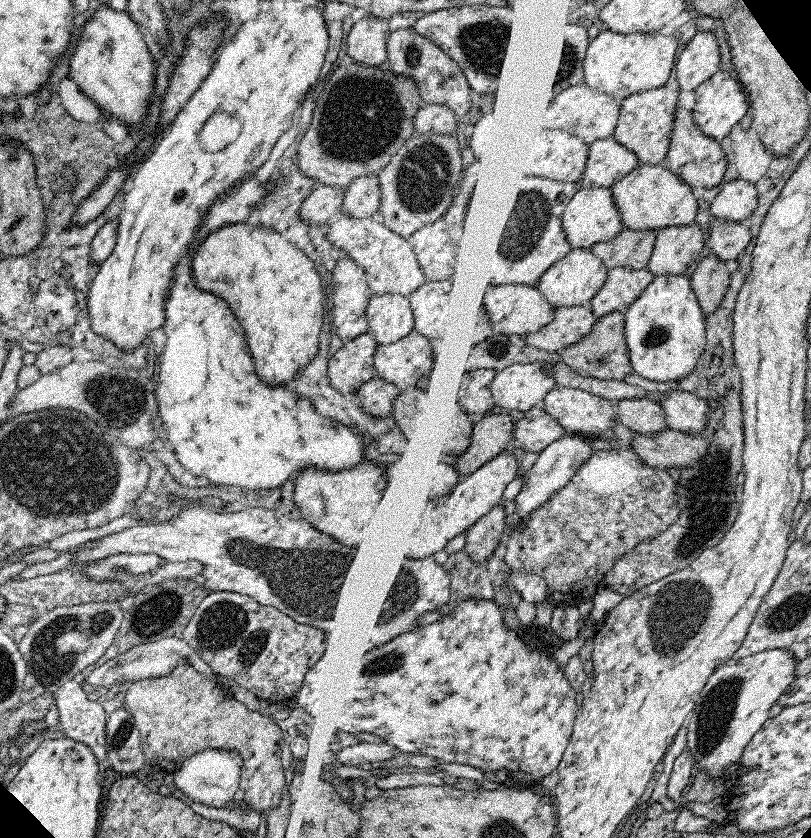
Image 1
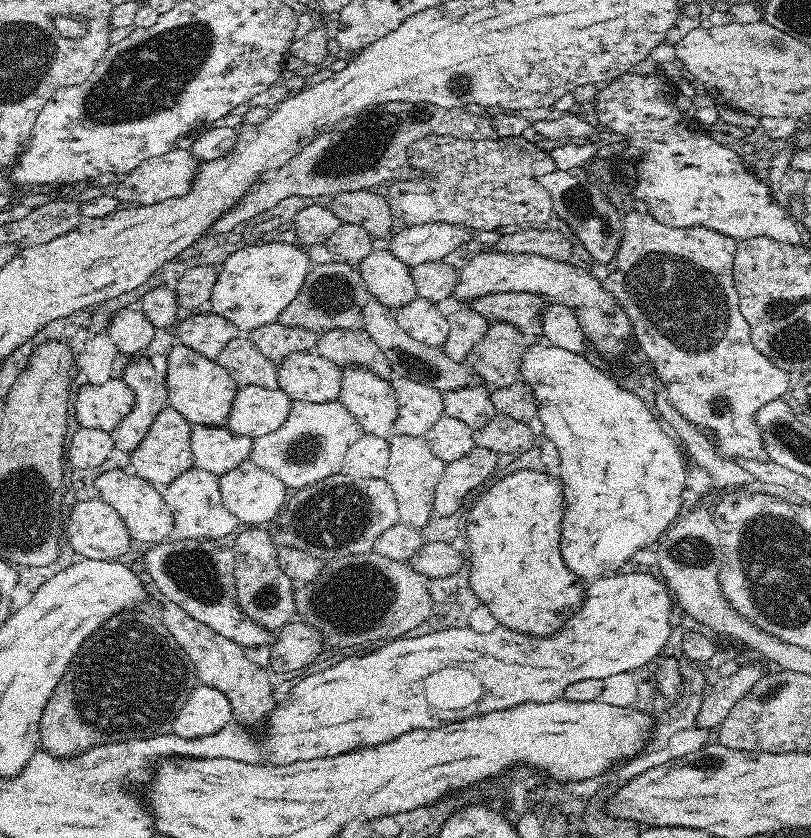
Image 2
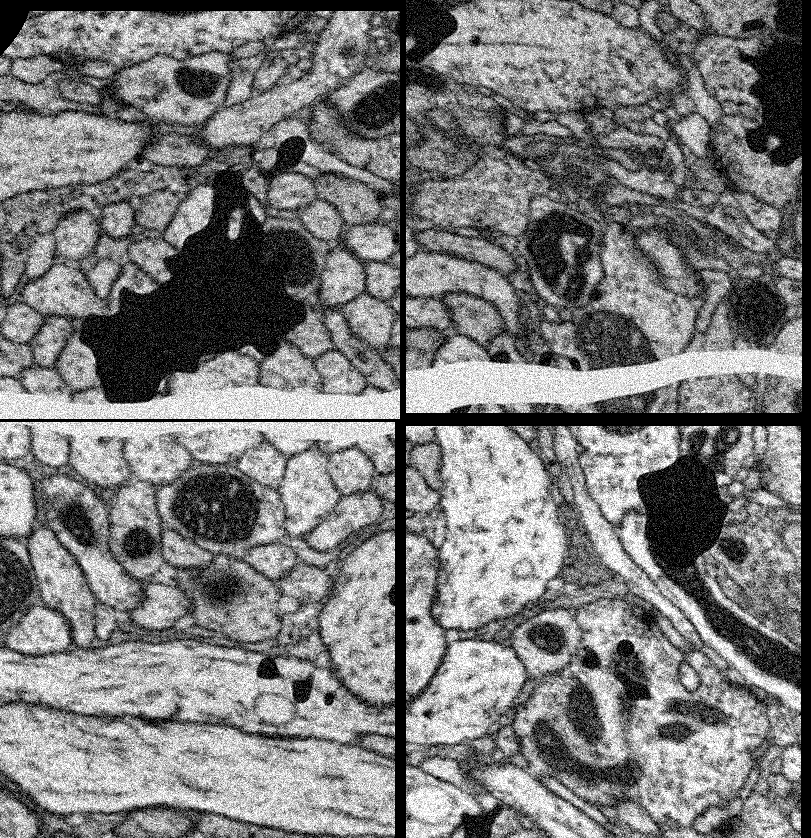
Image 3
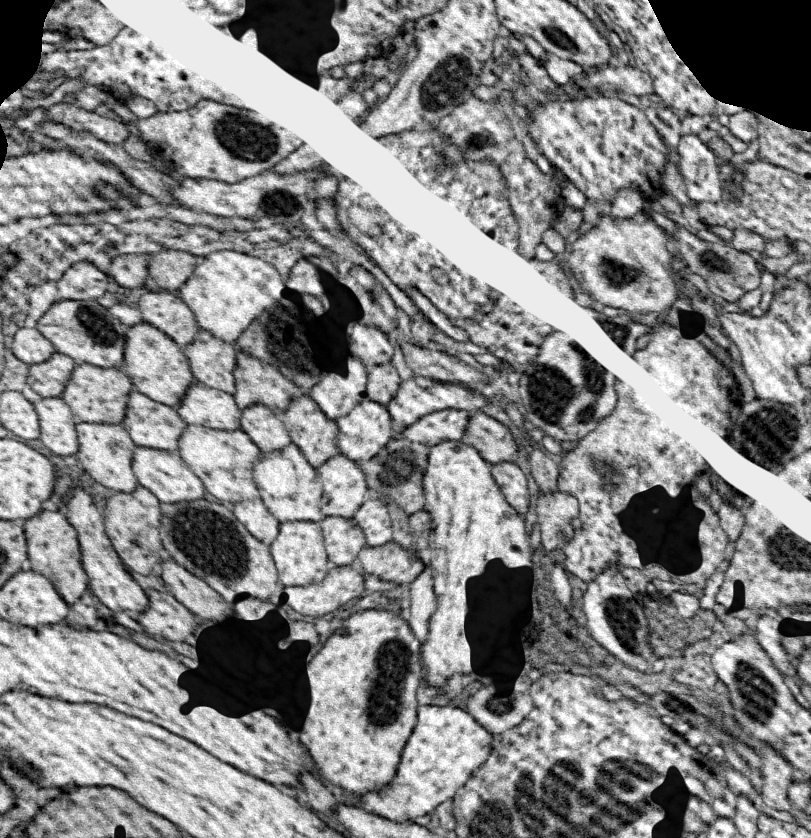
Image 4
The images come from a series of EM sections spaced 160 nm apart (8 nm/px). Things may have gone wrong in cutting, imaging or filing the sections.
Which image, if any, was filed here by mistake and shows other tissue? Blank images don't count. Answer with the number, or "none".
none

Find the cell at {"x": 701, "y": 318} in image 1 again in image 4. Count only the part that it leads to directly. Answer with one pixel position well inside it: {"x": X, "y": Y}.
{"x": 228, "y": 288}

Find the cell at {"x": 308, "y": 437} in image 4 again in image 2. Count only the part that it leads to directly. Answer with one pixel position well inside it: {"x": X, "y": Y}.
{"x": 345, "y": 347}

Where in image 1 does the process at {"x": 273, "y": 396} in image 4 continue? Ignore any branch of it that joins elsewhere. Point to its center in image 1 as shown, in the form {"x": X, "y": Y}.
{"x": 621, "y": 286}

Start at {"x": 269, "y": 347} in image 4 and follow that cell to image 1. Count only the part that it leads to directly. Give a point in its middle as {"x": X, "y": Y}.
{"x": 601, "y": 356}

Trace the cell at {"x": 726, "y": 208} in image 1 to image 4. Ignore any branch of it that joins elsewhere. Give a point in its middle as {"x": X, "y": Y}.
{"x": 84, "y": 281}

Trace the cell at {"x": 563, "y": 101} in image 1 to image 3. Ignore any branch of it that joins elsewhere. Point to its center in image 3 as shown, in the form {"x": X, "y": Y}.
{"x": 96, "y": 446}

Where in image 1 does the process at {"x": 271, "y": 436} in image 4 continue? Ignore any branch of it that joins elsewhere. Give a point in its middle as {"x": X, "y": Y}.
{"x": 574, "y": 279}

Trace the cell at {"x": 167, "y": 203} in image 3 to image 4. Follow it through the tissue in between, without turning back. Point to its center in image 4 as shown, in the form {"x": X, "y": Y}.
{"x": 171, "y": 268}

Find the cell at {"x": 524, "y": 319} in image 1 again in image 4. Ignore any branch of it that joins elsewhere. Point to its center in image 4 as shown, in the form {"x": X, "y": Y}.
{"x": 288, "y": 487}

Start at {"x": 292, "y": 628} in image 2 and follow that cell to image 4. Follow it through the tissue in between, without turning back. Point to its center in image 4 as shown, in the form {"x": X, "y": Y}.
{"x": 167, "y": 616}

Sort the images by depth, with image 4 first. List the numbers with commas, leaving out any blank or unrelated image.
4, 3, 2, 1

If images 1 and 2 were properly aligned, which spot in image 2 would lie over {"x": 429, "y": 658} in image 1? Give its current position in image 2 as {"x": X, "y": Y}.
{"x": 668, "y": 204}

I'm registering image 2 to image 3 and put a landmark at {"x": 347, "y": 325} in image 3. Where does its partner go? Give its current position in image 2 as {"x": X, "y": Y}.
{"x": 411, "y": 347}

